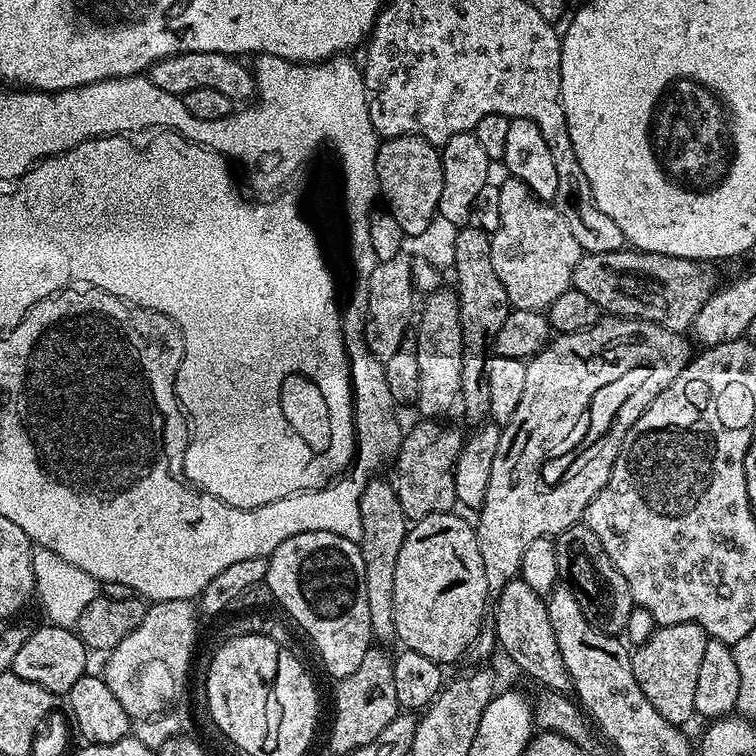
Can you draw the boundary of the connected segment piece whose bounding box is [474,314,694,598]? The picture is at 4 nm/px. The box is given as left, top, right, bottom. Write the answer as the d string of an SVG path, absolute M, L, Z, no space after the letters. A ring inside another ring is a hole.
M608 314L586 330L560 334L555 339L545 344L526 363L526 387L522 390L522 402L518 402L514 418L503 425L498 454L494 454L494 462L490 466L486 498L478 508L480 517L474 520L478 550L482 550L482 570L486 570L488 594L492 598L499 595L506 582L520 576L520 564L530 542L538 542L538 538L555 538L584 520L584 511L600 493L602 486L606 486L626 434L634 422L638 422L658 394L662 394L666 386L682 374L694 356L693 345L685 333L666 330L661 324L652 324L649 320L632 320L629 316ZM584 350L650 350L650 368L630 370L626 376L608 384L600 392L562 392L562 372L570 372L572 366L580 366L582 360L578 360L578 356L582 356Z

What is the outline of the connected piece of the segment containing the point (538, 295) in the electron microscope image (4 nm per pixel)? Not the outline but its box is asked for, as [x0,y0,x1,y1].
[490,178,582,312]

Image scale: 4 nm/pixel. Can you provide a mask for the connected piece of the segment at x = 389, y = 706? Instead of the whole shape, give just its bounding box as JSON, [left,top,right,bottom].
[328,646,401,754]

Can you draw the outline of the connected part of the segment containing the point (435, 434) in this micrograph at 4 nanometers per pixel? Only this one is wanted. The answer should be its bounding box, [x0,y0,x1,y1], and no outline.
[394,418,465,522]

